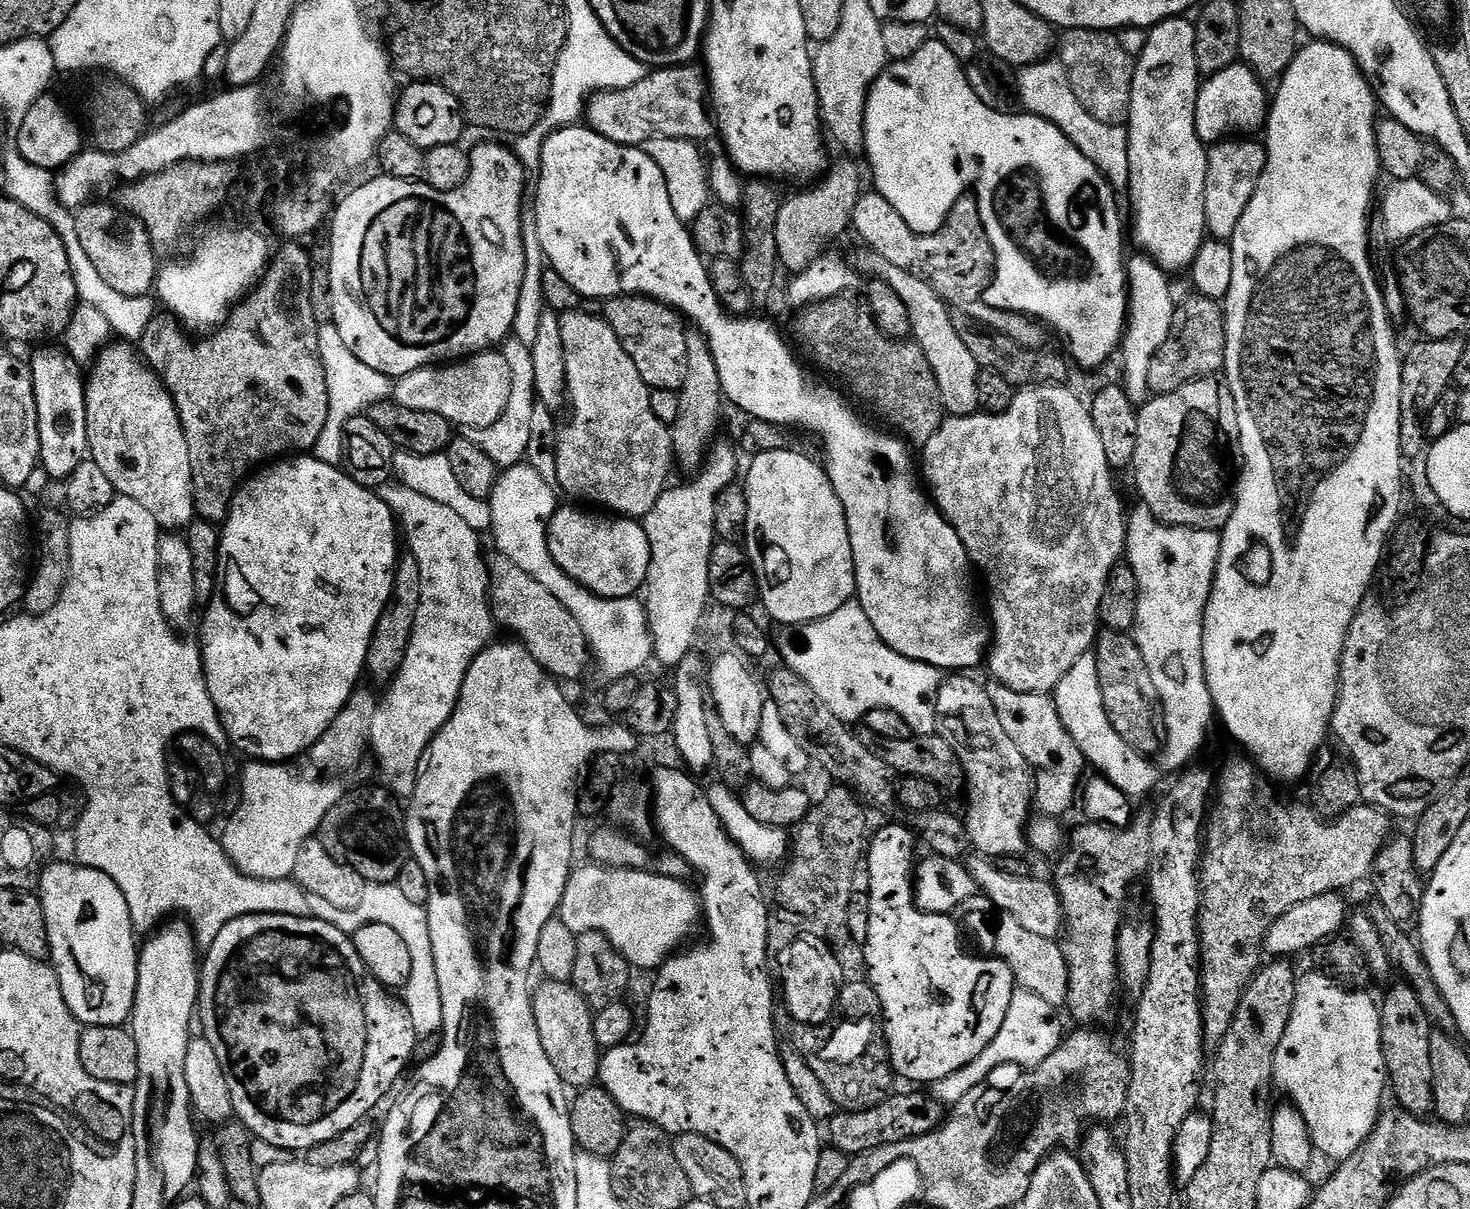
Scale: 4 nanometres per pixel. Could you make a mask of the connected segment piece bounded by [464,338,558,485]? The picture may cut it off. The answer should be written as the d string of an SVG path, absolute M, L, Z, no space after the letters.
M515 338L506 340L500 350L501 356L505 358L506 364L510 371L510 397L506 404L506 410L503 411L502 417L493 426L484 428L467 428L464 435L468 440L480 446L490 456L491 460L497 464L499 469L510 468L521 463L525 458L526 462L538 474L542 474L544 481L550 485L556 484L556 434L558 423L552 418L553 409L547 408L546 405L536 402L535 392L536 383L534 382L534 362L531 347L528 347Z

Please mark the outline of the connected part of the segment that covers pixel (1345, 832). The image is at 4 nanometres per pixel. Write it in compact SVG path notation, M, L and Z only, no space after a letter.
M1243 755L1241 756L1242 757L1230 757L1229 760L1221 766L1220 776L1218 772L1218 791L1215 793L1214 799L1210 804L1210 811L1208 814L1208 819L1206 821L1206 831L1202 841L1202 855L1200 858L1200 887L1202 889L1202 895L1200 897L1200 958L1202 961L1202 1007L1204 1009L1204 1038L1205 1041L1207 1041L1207 1043L1212 1046L1219 1045L1220 1040L1226 1038L1226 1030L1230 1030L1230 1022L1234 1022L1234 1014L1238 1010L1238 1002L1242 1002L1242 994L1245 990L1247 990L1249 982L1251 982L1251 980L1256 977L1257 972L1259 972L1262 967L1262 959L1260 960L1260 956L1262 957L1262 945L1264 942L1264 935L1267 934L1267 932L1270 930L1270 926L1274 922L1278 922L1278 918L1282 918L1282 914L1286 914L1286 910L1290 910L1294 906L1298 906L1299 904L1301 904L1302 902L1306 902L1310 898L1321 896L1322 894L1326 894L1327 892L1343 893L1345 891L1344 888L1354 887L1355 884L1359 882L1359 880L1367 881L1369 879L1372 866L1376 861L1378 854L1390 839L1390 833L1388 833L1388 831L1390 831L1392 828L1391 822L1393 823L1393 821L1390 819L1389 813L1382 811L1381 808L1374 808L1367 802L1359 802L1353 805L1352 808L1349 808L1348 811L1341 813L1341 815L1337 816L1337 818L1335 819L1324 819L1323 817L1317 815L1313 808L1311 808L1311 806L1304 802L1303 804L1267 804L1267 802L1264 801L1262 797L1260 797L1259 790L1256 789L1256 776L1258 777L1257 765L1253 763L1251 759L1245 758Z

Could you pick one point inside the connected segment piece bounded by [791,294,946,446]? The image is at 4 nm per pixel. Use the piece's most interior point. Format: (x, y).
(892, 376)

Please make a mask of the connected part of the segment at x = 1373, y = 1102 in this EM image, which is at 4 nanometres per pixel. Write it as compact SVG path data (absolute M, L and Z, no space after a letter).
M1315 970L1309 976L1301 975L1296 986L1296 1001L1294 1002L1294 1010L1290 1014L1290 1026L1286 1026L1286 1034L1282 1034L1282 1042L1276 1051L1274 1058L1274 1066L1272 1067L1272 1075L1274 1084L1277 1089L1280 1088L1289 1096L1294 1108L1302 1114L1302 1118L1308 1127L1308 1133L1312 1139L1313 1149L1317 1153L1320 1152L1324 1156L1329 1156L1333 1162L1339 1162L1350 1158L1350 1154L1354 1154L1354 1150L1358 1150L1358 1146L1362 1146L1362 1142L1366 1142L1366 1138L1372 1133L1372 1128L1376 1124L1376 1119L1380 1117L1382 1111L1382 1103L1384 1092L1386 1096L1386 1085L1388 1084L1388 1071L1386 1070L1386 1062L1382 1054L1382 1042L1380 1041L1380 1010L1377 1001L1372 1001L1370 997L1364 993L1364 990L1349 990L1347 987L1341 986L1331 976L1323 971Z

